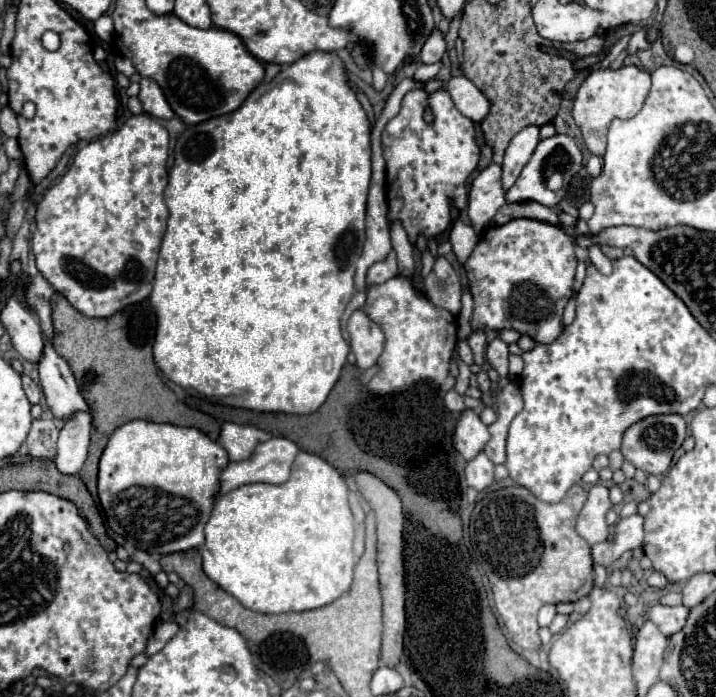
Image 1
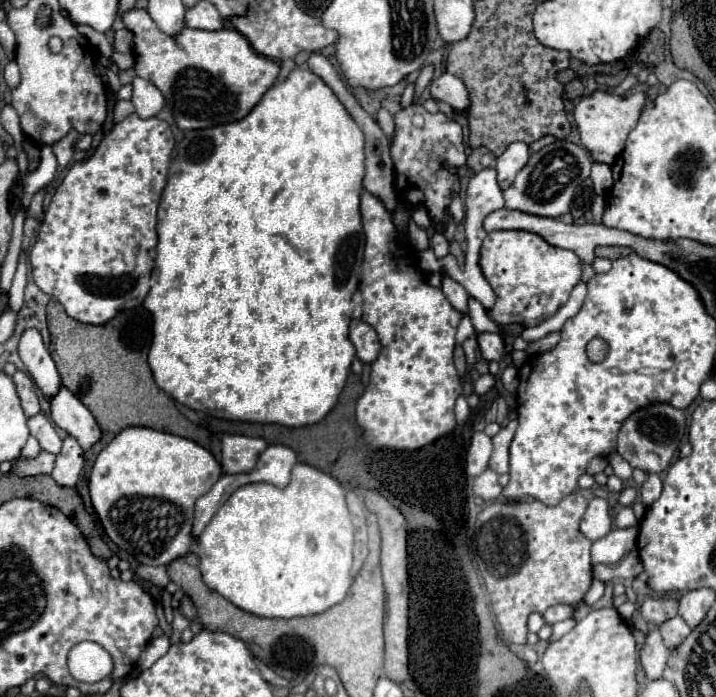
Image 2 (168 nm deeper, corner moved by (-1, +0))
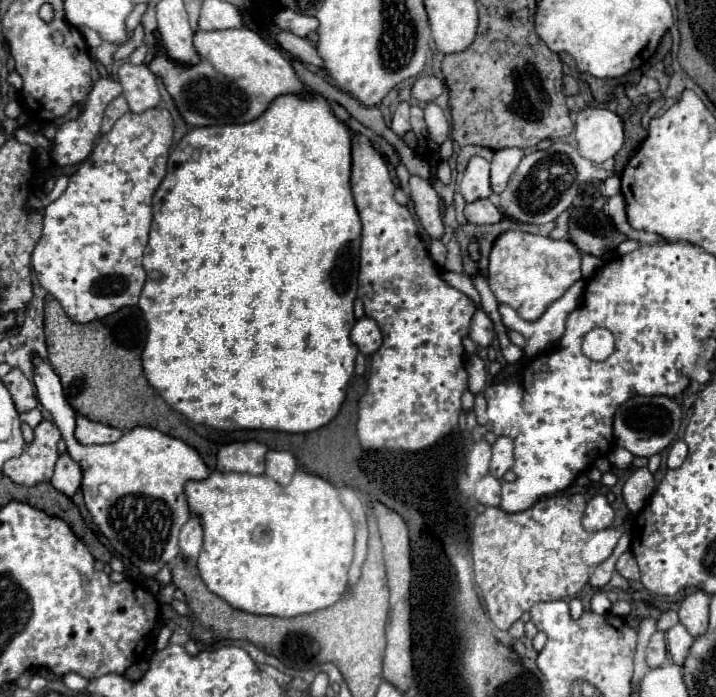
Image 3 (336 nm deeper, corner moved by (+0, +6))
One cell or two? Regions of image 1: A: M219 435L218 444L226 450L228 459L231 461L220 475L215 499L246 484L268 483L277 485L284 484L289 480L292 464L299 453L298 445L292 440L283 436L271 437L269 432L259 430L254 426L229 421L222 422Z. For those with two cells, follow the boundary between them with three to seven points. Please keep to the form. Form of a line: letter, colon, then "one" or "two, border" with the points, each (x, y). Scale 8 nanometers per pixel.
A: two, border (270, 436), (266, 441), (262, 441), (246, 459), (230, 461)

